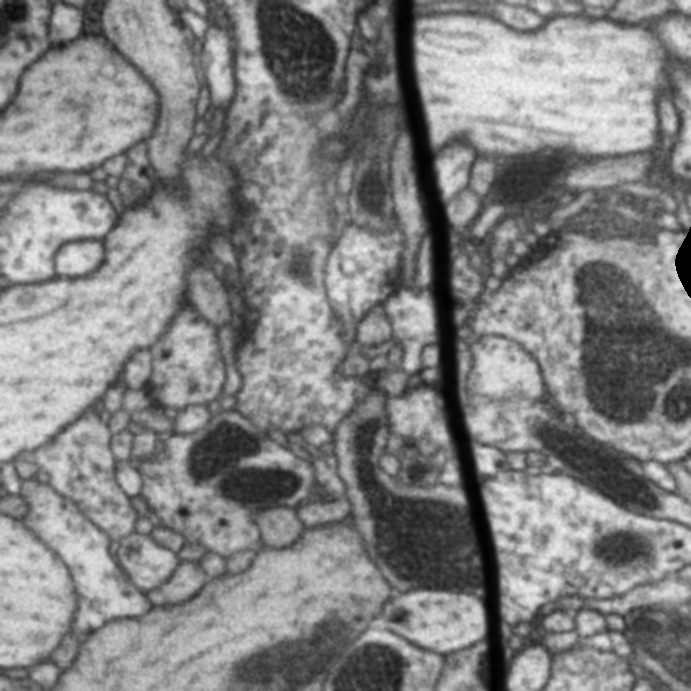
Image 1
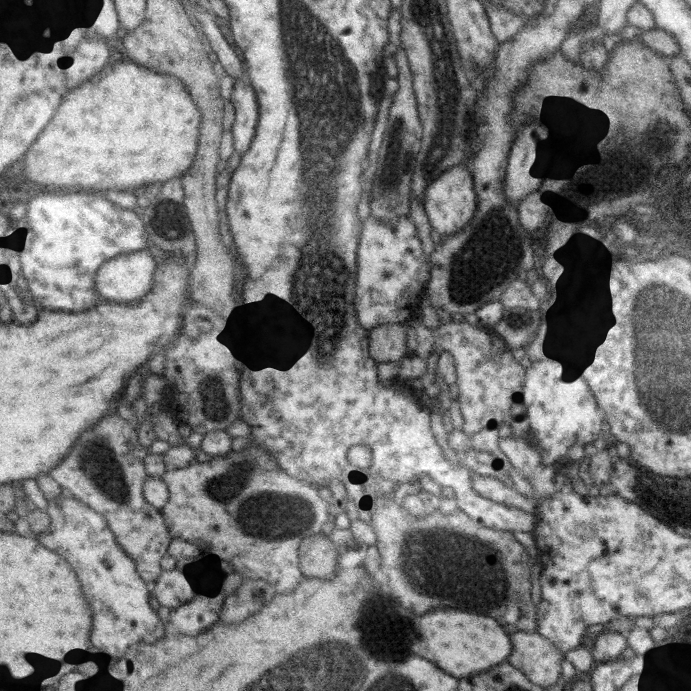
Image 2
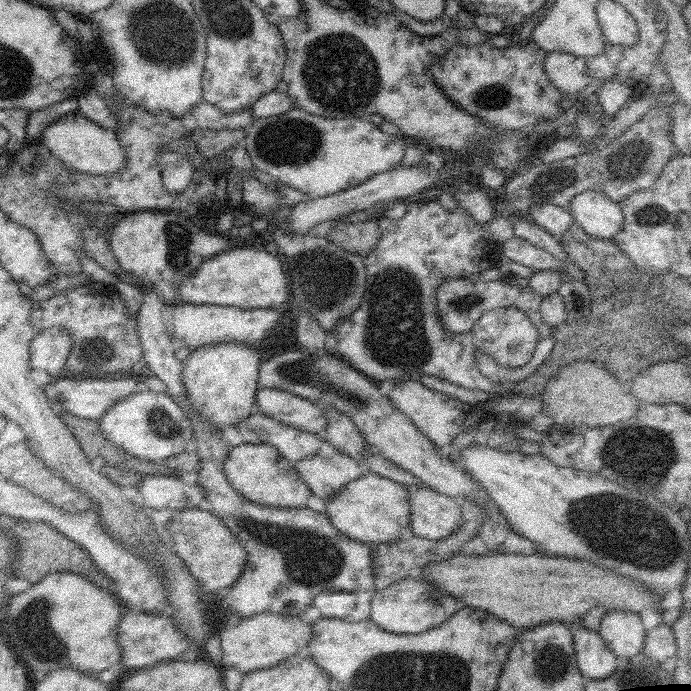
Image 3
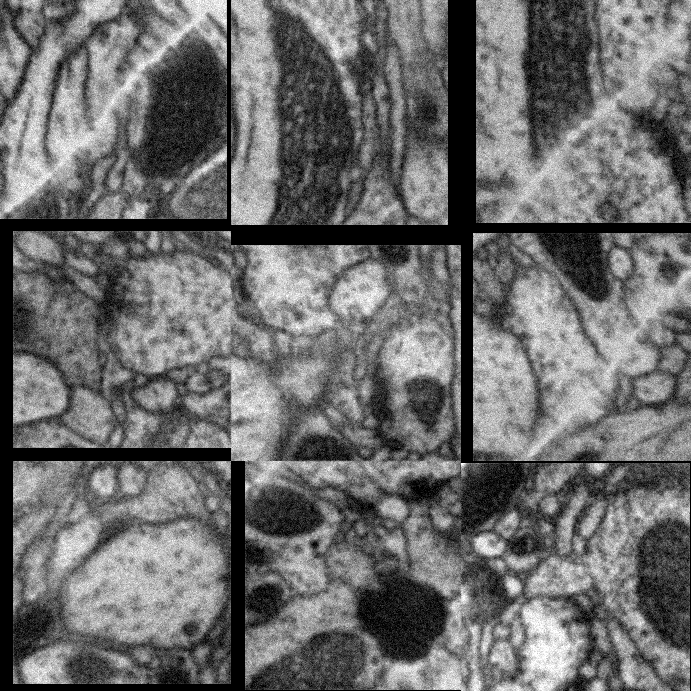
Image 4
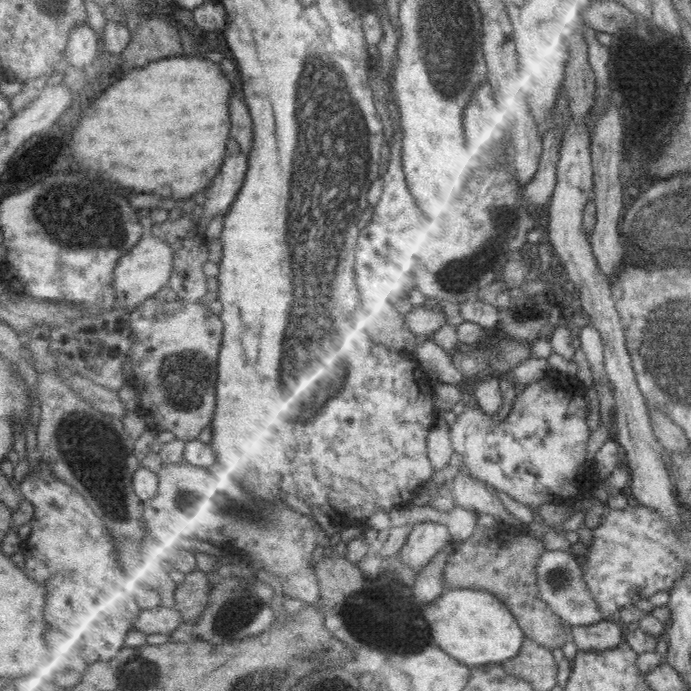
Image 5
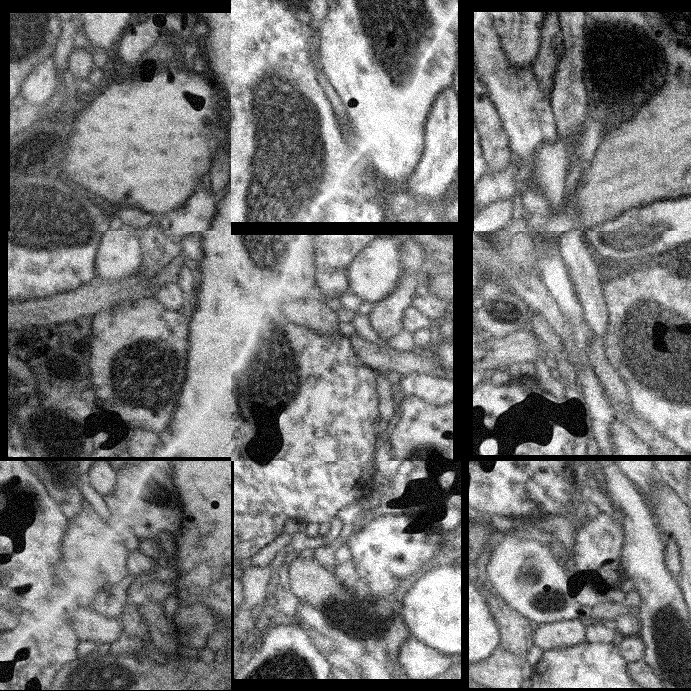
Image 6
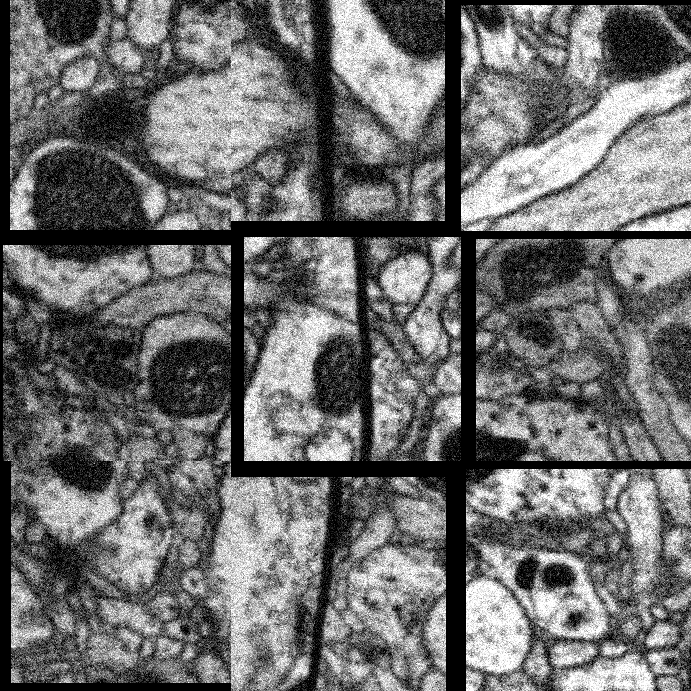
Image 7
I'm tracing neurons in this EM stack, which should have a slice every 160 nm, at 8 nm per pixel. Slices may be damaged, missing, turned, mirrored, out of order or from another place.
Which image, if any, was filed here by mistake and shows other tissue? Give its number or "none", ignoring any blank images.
3

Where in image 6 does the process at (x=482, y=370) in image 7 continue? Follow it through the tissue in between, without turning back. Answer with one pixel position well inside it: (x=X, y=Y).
(x=436, y=391)

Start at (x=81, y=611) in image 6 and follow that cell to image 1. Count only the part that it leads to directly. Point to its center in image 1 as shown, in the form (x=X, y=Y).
(x=190, y=578)

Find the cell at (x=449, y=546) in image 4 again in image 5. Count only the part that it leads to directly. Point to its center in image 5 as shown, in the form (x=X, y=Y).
(x=506, y=569)

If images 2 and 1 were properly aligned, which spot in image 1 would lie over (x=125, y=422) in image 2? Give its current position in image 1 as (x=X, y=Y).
(x=92, y=401)

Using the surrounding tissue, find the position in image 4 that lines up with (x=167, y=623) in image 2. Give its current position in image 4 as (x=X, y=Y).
(x=645, y=389)

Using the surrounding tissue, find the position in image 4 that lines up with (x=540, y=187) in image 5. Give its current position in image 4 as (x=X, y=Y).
(x=74, y=174)

